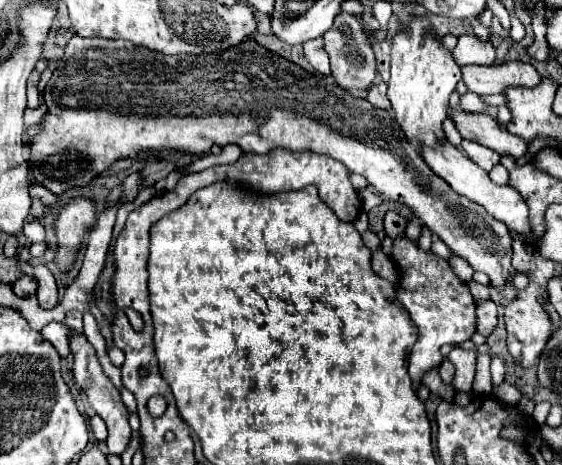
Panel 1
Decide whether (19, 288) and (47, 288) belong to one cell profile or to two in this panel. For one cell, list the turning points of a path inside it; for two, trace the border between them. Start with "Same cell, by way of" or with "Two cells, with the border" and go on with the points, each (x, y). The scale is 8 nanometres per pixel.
Two cells, with the border (25, 274), (32, 275), (32, 277), (35, 277), (38, 280), (39, 287), (38, 292), (35, 294), (35, 296)

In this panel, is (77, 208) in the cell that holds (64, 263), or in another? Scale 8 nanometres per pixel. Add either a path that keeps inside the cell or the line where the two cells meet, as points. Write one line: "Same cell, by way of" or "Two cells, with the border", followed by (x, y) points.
Same cell, by way of (70, 221)

